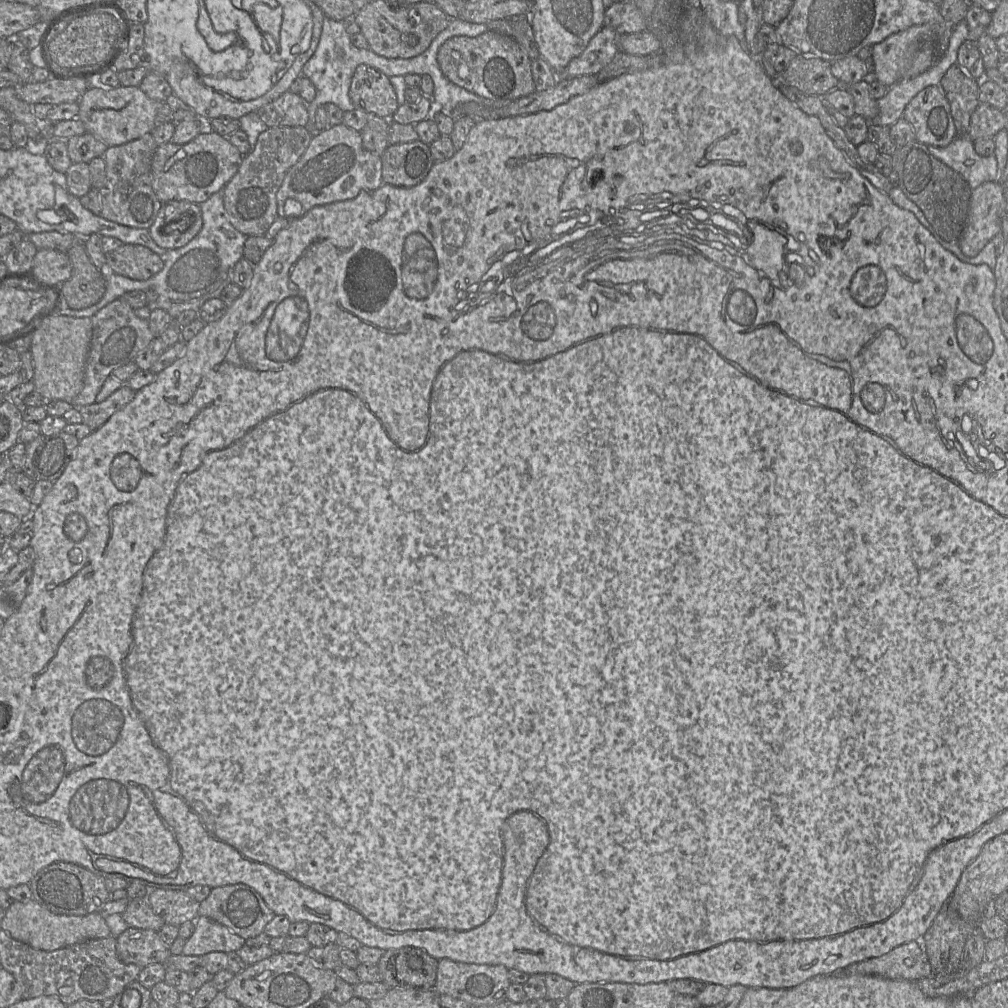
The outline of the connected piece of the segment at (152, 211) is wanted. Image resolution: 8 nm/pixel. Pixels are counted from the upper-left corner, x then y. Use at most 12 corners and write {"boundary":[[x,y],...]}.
{"boundary":[[152,133],[104,153],[100,216],[149,229]]}

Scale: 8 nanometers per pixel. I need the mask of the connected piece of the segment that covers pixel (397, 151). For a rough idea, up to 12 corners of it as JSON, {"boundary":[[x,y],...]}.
{"boundary":[[421,140],[389,145],[383,183],[419,184],[435,163]]}

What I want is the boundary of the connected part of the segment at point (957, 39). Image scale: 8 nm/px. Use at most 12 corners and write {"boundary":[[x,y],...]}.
{"boundary":[[955,25],[943,56],[926,72],[889,87],[870,124],[892,126],[921,90],[939,85],[968,39]]}

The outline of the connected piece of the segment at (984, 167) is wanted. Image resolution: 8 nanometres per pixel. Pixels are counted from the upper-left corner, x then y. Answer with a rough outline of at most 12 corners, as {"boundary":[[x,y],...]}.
{"boundary":[[969,137],[928,146],[975,189],[998,182],[995,156],[980,156]]}

